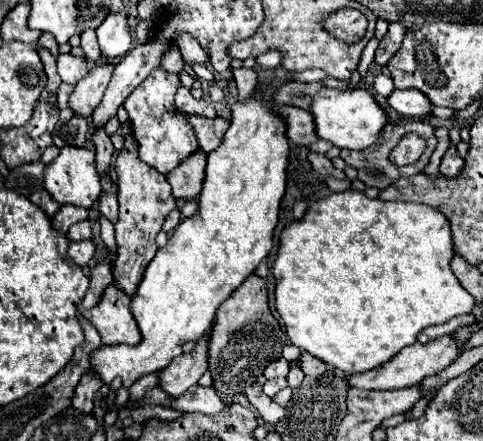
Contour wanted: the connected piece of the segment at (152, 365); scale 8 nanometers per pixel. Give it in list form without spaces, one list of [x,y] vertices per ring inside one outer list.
[[[254,90],[244,102],[232,104],[230,128],[224,134],[222,144],[208,154],[204,188],[198,198],[198,212],[184,218],[168,244],[160,248],[154,260],[148,264],[138,292],[132,298],[132,314],[142,332],[142,342],[138,346],[102,346],[92,354],[92,370],[110,384],[116,376],[122,378],[124,388],[130,388],[142,374],[166,368],[172,358],[182,354],[182,344],[186,340],[196,342],[212,324],[218,306],[250,276],[260,260],[272,250],[272,236],[278,224],[278,212],[282,198],[286,194],[286,168],[290,160],[290,144],[286,136],[286,122],[268,102],[262,90]]]

